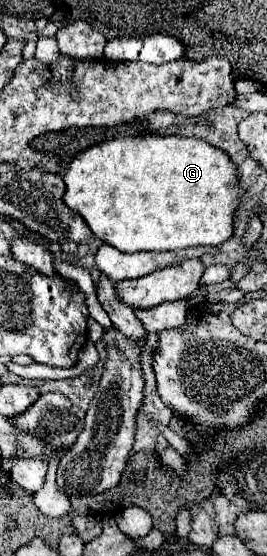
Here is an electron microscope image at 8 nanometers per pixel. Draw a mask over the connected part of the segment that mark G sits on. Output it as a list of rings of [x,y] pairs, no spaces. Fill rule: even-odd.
[[[181,135],[117,137],[81,151],[65,169],[65,203],[83,217],[91,233],[121,251],[175,251],[195,245],[221,245],[233,235],[233,213],[241,187],[229,155],[203,139]]]

